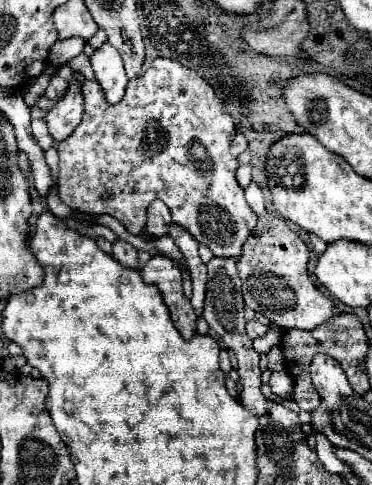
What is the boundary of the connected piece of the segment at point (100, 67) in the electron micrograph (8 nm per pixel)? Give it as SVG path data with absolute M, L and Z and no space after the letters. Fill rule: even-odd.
M106 41L102 47L98 47L94 51L90 61L92 61L92 69L96 73L96 81L102 85L102 89L106 93L106 99L110 103L118 103L122 99L126 83L128 83L118 49Z

